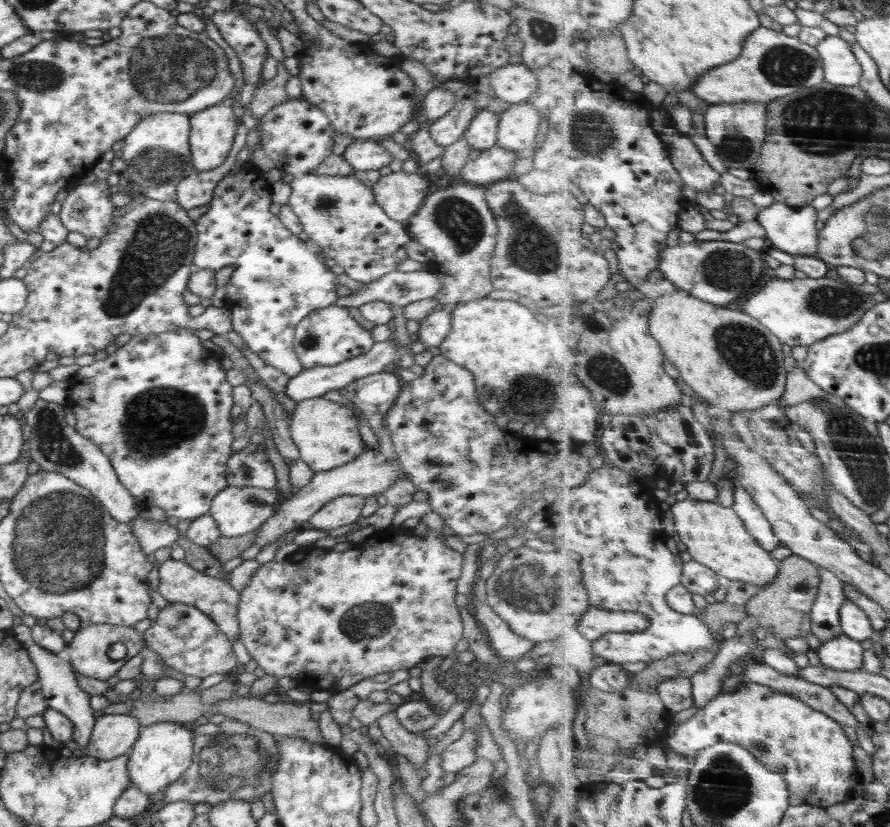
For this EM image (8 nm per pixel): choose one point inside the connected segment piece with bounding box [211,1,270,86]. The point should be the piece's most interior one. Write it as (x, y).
(237, 30)

